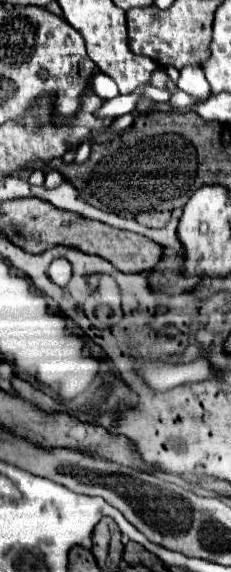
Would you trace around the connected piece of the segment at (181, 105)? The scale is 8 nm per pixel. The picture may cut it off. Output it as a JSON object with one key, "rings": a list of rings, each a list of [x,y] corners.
{"rings":[[[172,81],[168,82],[167,88],[171,93],[169,105],[173,107],[174,111],[182,113],[190,109],[191,105],[196,104],[196,100],[180,89],[177,89],[176,84]]]}

